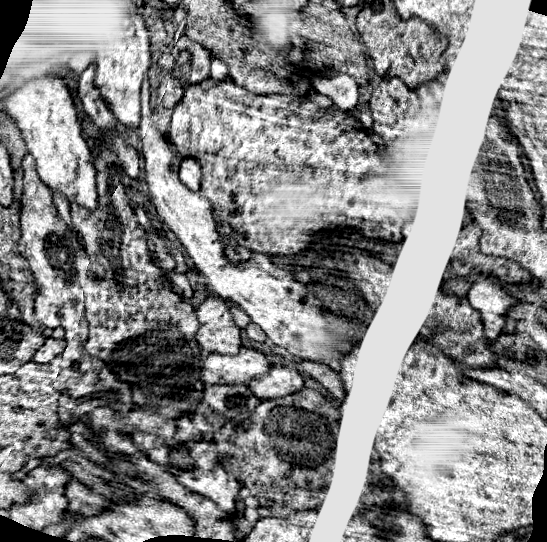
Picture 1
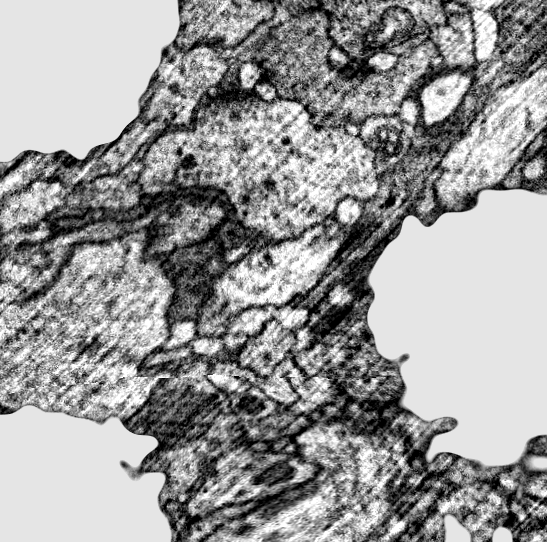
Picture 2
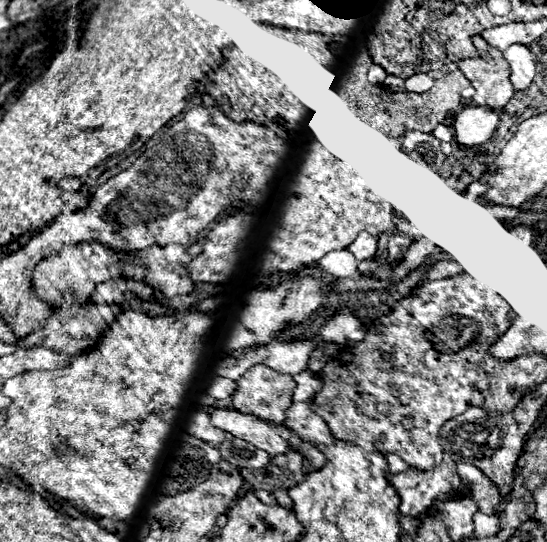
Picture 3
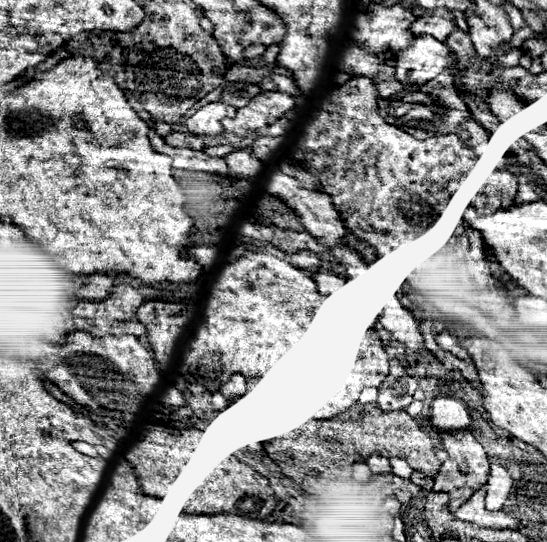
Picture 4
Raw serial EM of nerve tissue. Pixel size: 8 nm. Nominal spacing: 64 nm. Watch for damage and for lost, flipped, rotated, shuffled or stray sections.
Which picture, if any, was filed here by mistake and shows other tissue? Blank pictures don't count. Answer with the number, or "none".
none

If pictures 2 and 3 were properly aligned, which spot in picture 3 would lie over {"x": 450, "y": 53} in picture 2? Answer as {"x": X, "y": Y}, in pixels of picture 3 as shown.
{"x": 481, "y": 86}

